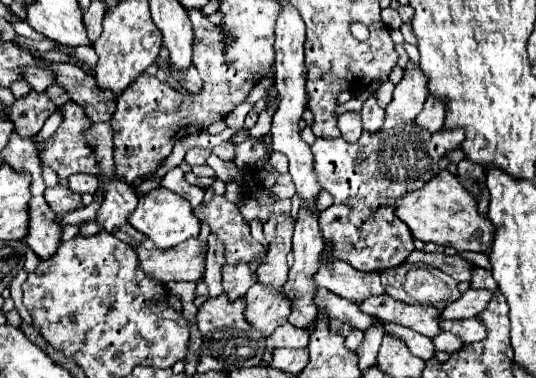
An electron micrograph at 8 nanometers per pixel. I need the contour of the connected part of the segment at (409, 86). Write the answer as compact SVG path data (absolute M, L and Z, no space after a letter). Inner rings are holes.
M408 62L408 66L404 68L404 78L396 84L394 100L386 108L384 130L390 130L402 122L414 122L414 118L422 112L426 98L428 78L420 70L420 66Z

